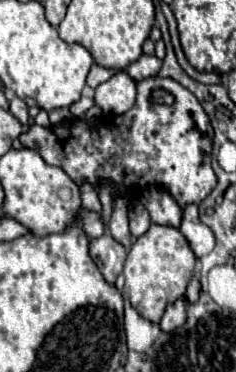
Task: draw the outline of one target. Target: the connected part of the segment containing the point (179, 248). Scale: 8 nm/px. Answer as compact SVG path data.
M151 224L151 228L141 238L137 238L137 242L129 250L123 270L125 276L123 294L129 296L133 308L143 318L159 322L165 312L165 306L185 296L185 288L193 276L195 262L197 258L191 252L191 246L187 244L187 238L179 232L179 228Z

